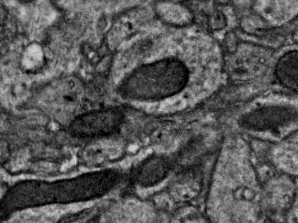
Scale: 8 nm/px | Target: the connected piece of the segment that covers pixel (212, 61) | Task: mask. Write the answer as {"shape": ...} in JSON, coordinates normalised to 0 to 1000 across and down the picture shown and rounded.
{"shape":[[[520,76],[376,238],[359,408],[379,448],[500,525],[668,480],[745,395],[755,224],[742,166],[651,99],[597,121]]]}

